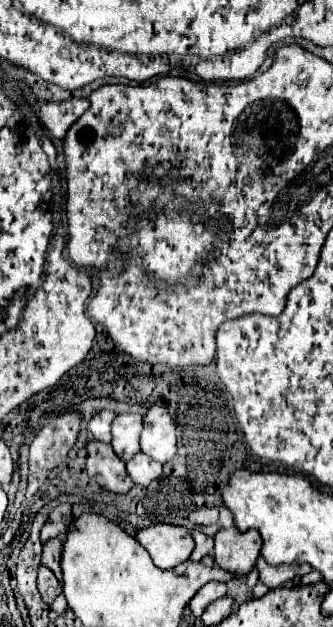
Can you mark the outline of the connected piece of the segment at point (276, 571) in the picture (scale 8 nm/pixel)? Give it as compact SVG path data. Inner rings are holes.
M263 557L257 559L257 571L259 571L259 577L261 581L269 587L269 589L275 589L283 583L287 583L289 579L297 577L297 575L305 575L309 573L309 565L279 565L279 567L273 567L273 565L267 565L263 561Z

